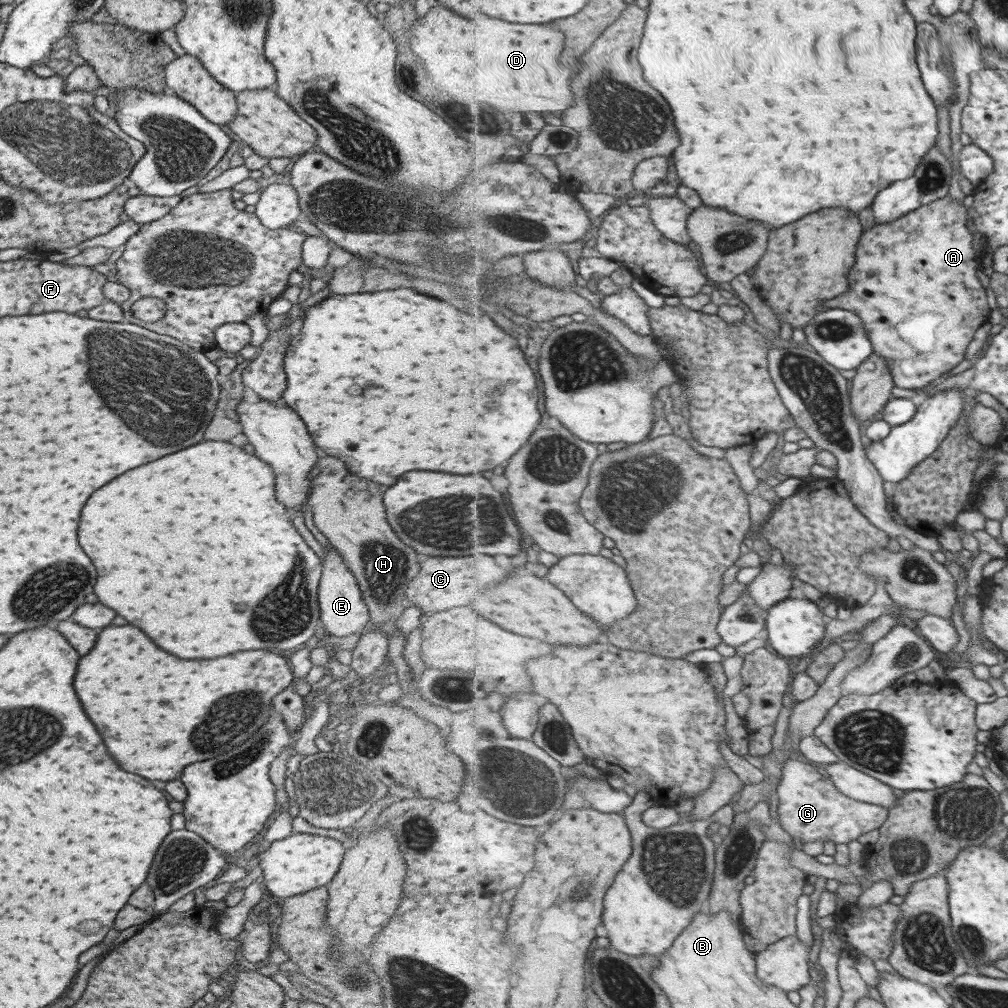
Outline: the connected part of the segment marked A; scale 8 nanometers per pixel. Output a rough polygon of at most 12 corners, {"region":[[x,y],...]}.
{"region":[[953,196],[863,233],[850,289],[895,386],[965,360],[989,320]]}

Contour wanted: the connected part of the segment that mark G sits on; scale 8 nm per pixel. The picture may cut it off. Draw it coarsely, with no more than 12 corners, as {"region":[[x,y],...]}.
{"region":[[801,757],[783,764],[779,824],[803,842],[853,842],[890,809],[845,796]]}

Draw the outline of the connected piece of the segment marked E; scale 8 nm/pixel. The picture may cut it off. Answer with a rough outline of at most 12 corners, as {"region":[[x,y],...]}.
{"region":[[331,544],[322,548],[316,590],[329,636],[370,620],[355,577]]}

